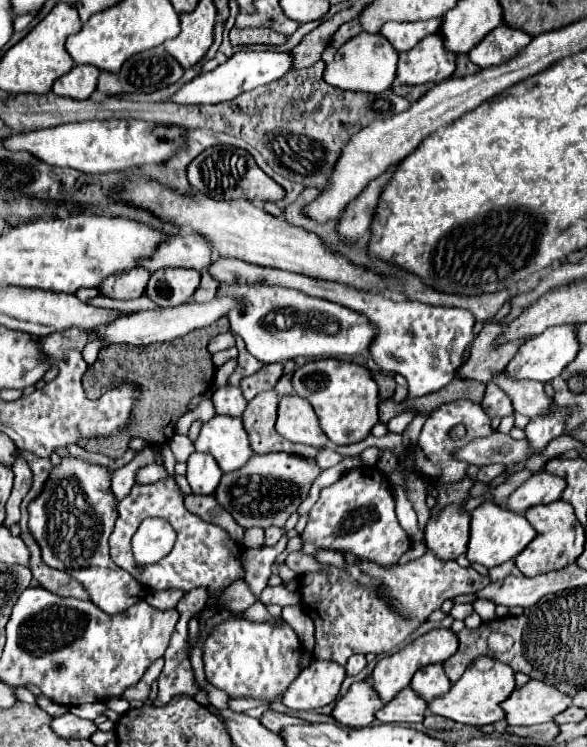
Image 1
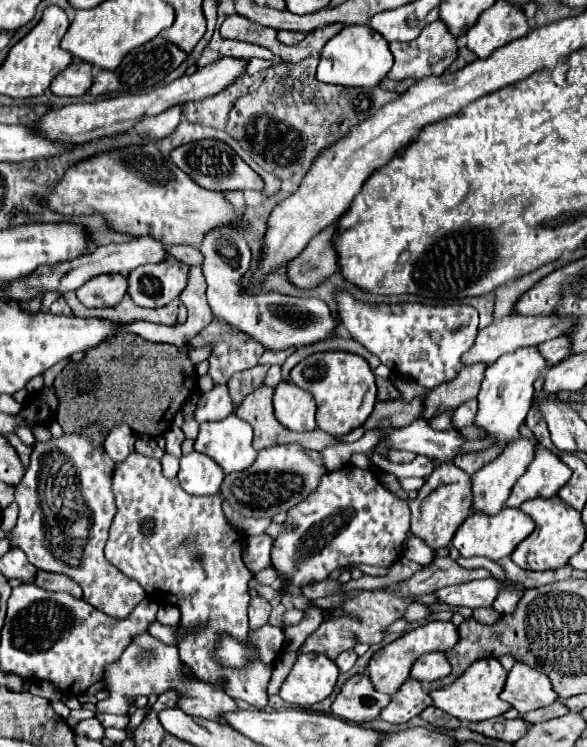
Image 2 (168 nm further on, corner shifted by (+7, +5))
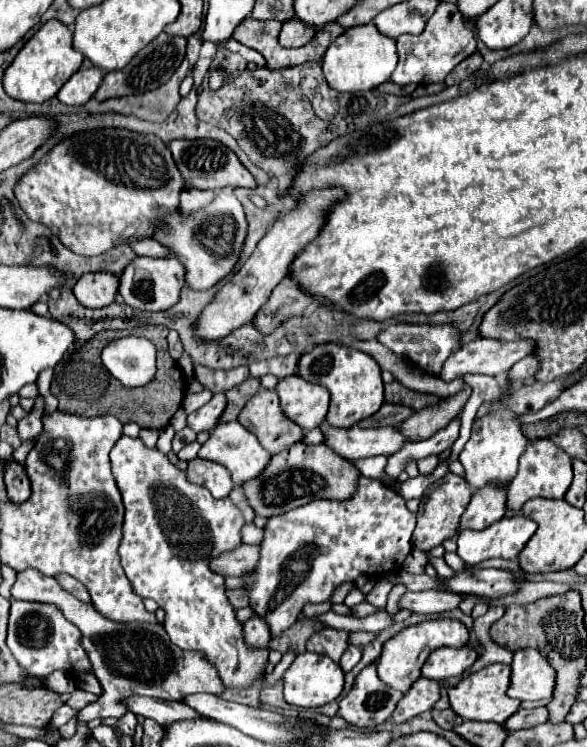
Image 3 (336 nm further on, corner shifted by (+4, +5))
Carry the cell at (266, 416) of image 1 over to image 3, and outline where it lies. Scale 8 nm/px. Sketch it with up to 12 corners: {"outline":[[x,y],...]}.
{"outline":[[261,388],[237,420],[269,454],[303,440],[275,390]]}

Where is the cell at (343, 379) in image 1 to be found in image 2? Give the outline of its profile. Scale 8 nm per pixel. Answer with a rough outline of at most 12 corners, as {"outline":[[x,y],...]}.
{"outline":[[314,352],[290,380],[316,398],[316,426],[342,436],[376,404],[370,364]]}

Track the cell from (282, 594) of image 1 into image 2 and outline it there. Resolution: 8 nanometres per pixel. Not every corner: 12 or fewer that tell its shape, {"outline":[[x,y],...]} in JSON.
{"outline":[[262,596],[250,600],[250,630],[268,622],[270,602]]}

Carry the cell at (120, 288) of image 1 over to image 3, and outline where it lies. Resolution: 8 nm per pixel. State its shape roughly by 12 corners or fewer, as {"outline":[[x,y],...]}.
{"outline":[[83,274],[73,292],[87,308],[105,308],[119,296],[119,276]]}

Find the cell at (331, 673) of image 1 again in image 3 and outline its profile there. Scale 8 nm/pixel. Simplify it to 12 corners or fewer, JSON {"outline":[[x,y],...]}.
{"outline":[[303,652],[283,676],[285,700],[317,708],[343,690],[343,670]]}

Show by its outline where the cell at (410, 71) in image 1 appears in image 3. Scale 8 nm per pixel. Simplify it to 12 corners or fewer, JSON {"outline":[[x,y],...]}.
{"outline":[[439,2],[399,36],[395,84],[439,84],[477,50],[457,6]]}

